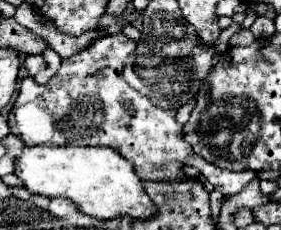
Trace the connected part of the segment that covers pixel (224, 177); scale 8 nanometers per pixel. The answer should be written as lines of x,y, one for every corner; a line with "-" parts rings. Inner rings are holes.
193,154
188,157
186,165
197,168
207,178
207,182
211,182
213,188
219,190
223,196
233,196
233,194
241,192
247,186
247,182
253,180
253,176
255,176
255,172
251,172
251,170
231,172
231,170
217,168
217,166
209,164
199,154

